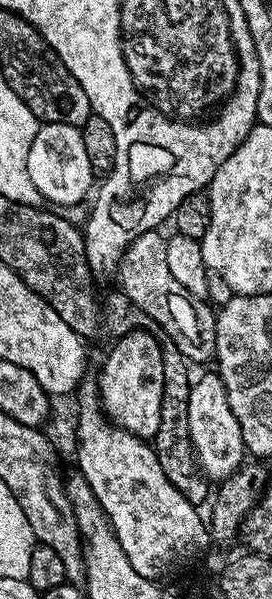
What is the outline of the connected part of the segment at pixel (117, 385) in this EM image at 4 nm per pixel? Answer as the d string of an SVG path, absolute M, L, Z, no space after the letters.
M135 329L119 337L115 346L106 354L102 362L102 375L96 378L96 389L100 395L100 405L107 418L138 438L153 440L160 428L160 412L164 400L164 356L162 342L149 334L149 329Z

